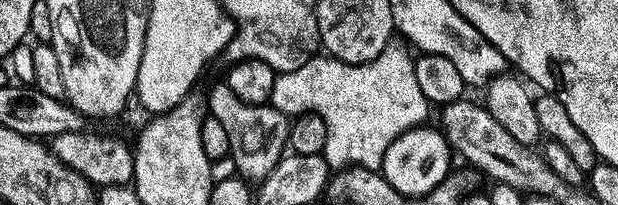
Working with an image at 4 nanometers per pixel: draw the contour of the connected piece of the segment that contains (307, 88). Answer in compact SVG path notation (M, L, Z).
M390 45L364 68L351 67L330 56L315 57L303 64L303 68L278 77L271 105L287 116L300 116L310 112L323 116L323 121L327 124L327 148L324 158L334 171L350 168L380 171L385 165L387 148L391 148L391 144L395 144L399 136L424 127L431 111L428 98L419 88L414 55L404 45L401 46Z

